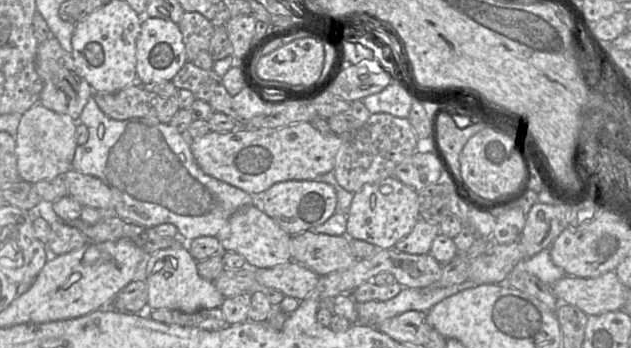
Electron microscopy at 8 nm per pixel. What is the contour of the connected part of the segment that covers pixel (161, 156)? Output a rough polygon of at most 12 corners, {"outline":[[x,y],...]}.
{"outline":[[156,118],[76,123],[72,169],[112,192],[117,217],[171,223],[188,242],[230,235],[257,198],[204,173]]}

